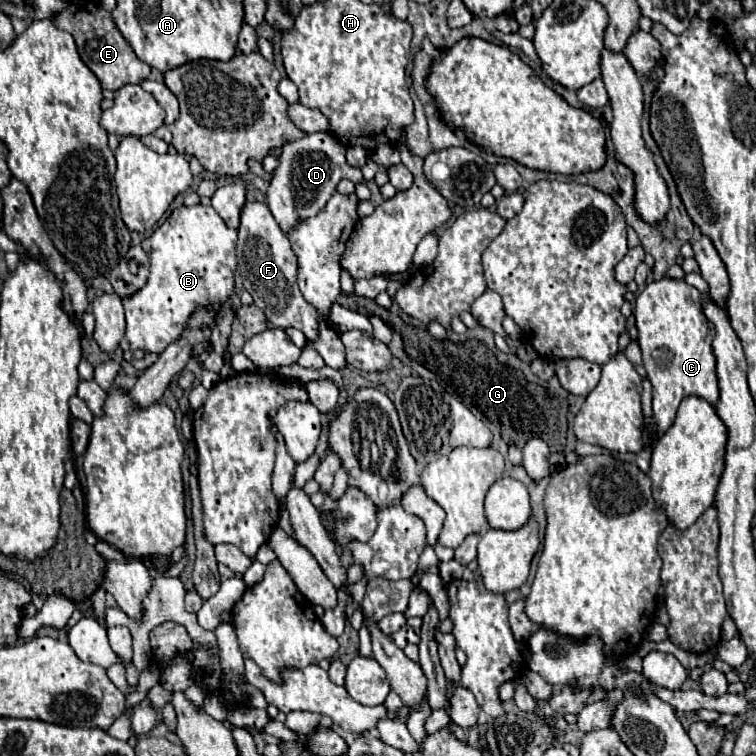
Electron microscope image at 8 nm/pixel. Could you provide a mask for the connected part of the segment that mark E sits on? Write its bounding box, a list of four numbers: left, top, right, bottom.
[53,1,151,91]

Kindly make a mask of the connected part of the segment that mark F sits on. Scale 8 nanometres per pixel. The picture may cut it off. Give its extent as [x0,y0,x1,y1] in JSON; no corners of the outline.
[237,201,317,339]

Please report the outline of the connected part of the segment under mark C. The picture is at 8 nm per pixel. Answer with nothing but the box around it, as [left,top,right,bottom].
[635,277,719,437]

